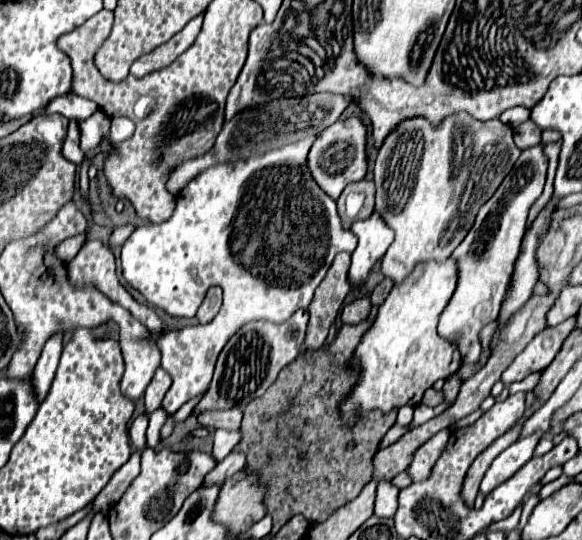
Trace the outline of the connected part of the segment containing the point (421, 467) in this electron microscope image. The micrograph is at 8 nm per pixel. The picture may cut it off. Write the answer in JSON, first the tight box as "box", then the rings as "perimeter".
{"box":[407,430,451,482],"perimeter":[[[441,430],[425,442],[423,446],[419,446],[419,450],[415,450],[411,466],[407,468],[407,474],[411,474],[413,482],[423,482],[431,476],[431,470],[435,466],[435,462],[439,460],[439,454],[443,452],[443,446],[447,446],[447,438],[451,436],[451,430]]]}

